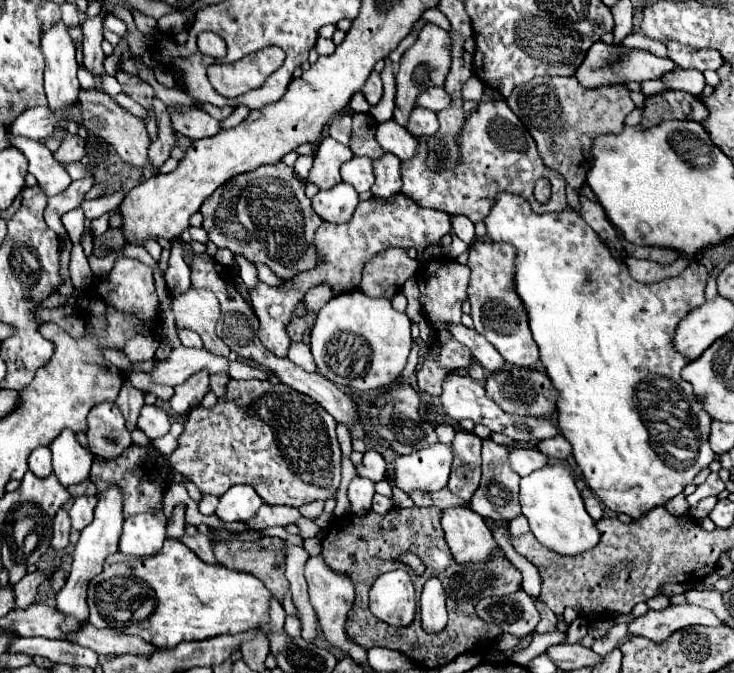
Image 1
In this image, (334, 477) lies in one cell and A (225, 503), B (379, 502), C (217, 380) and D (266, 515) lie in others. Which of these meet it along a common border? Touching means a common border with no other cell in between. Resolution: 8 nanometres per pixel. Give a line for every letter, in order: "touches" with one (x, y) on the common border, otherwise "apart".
A: touches (247, 485)
B: apart
C: touches (226, 389)
D: touches (280, 505)

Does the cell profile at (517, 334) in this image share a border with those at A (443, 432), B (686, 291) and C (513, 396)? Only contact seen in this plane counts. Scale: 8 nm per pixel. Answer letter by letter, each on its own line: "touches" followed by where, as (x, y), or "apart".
A: apart
B: touches (518, 295)
C: touches (519, 366)

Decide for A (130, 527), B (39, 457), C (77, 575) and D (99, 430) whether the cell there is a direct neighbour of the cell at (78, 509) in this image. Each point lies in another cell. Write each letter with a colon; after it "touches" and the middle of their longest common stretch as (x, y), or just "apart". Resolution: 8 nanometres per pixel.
A: apart
B: apart
C: touches (93, 514)
D: apart

